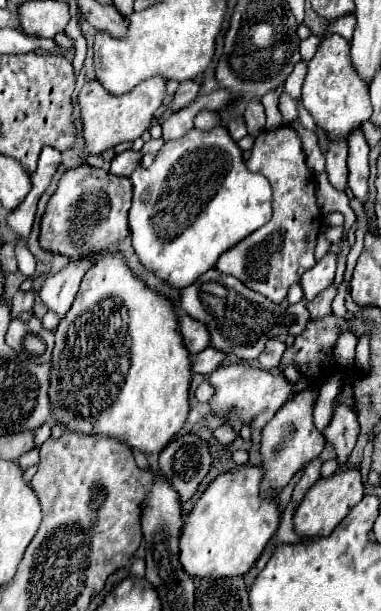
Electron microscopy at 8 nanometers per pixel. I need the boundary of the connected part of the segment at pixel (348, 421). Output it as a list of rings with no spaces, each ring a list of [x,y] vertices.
[[[336,402],[332,418],[324,428],[324,438],[334,446],[340,464],[344,464],[346,458],[350,456],[356,444],[358,432],[360,432],[360,424],[358,424],[356,412],[344,402]]]

